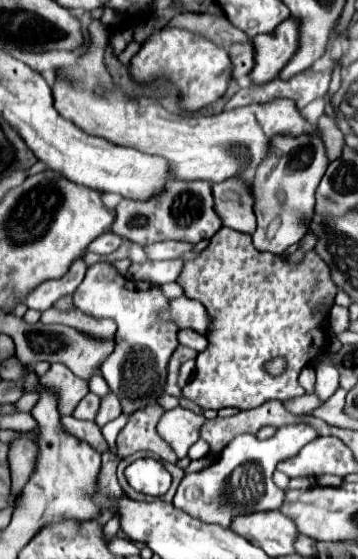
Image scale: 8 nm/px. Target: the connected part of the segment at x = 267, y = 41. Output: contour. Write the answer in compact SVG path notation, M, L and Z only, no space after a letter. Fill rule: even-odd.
M293 19L283 21L273 33L253 37L255 65L251 69L251 83L263 85L273 81L287 65L299 47L299 25Z

